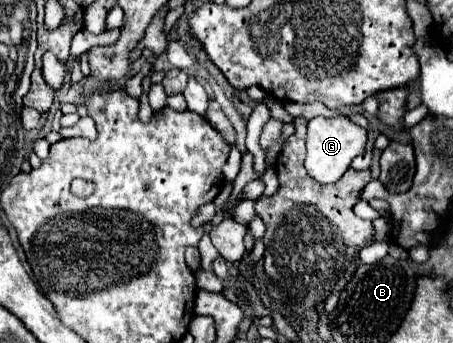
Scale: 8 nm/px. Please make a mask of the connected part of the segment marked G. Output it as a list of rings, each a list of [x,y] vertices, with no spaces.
[[[343,115],[333,117],[333,119],[315,117],[307,125],[305,169],[319,183],[337,183],[341,175],[347,171],[347,167],[351,165],[351,161],[365,151],[365,145],[367,145],[367,131],[351,123],[347,117]]]

